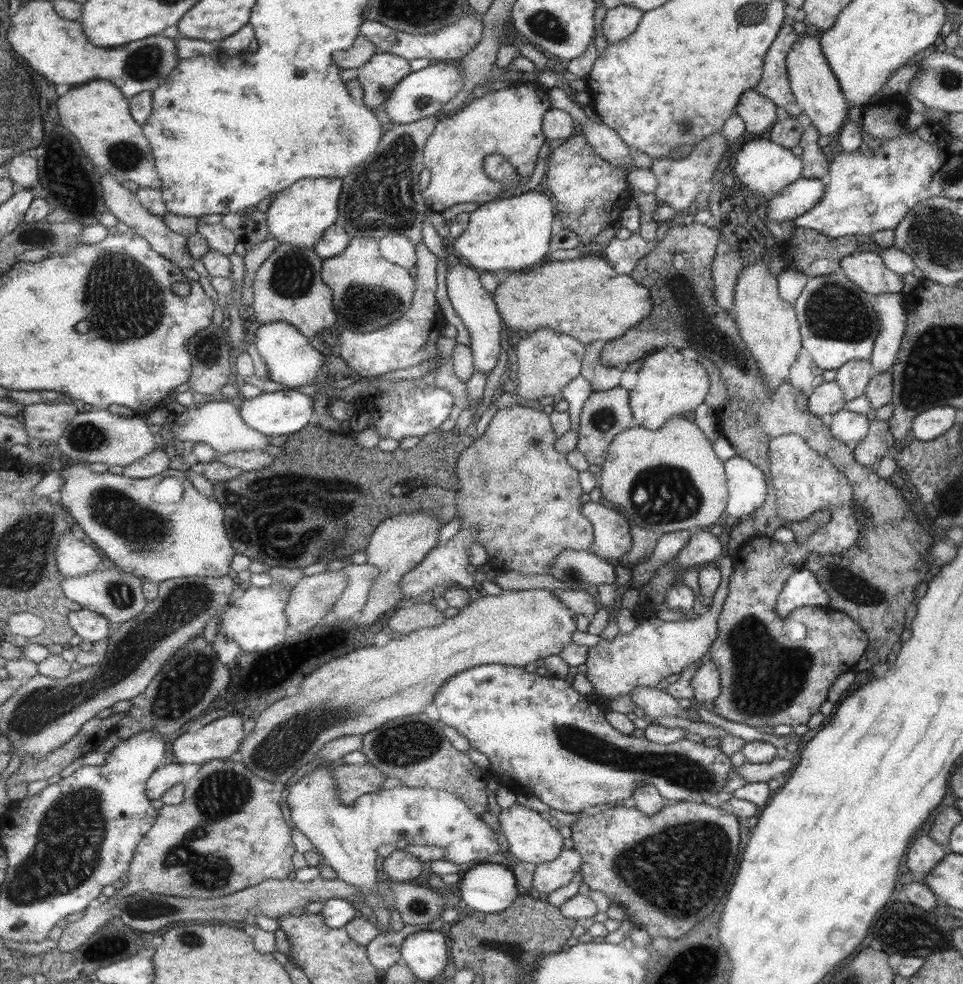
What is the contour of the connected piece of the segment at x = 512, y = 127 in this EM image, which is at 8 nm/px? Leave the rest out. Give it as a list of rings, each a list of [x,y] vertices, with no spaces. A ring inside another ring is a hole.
[[[514,82],[513,86],[482,98],[452,117],[439,120],[429,137],[424,155],[426,168],[431,170],[431,181],[421,192],[428,206],[441,213],[463,202],[488,203],[508,186],[490,178],[485,170],[485,159],[492,154],[503,155],[518,170],[520,180],[514,188],[531,178],[544,144],[549,140],[544,133],[544,116],[552,108],[550,89],[537,82]]]

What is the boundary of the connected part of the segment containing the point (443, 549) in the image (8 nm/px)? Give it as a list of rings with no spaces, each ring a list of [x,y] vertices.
[[[477,527],[470,529],[460,529],[460,531],[451,540],[448,540],[443,546],[437,546],[427,558],[423,559],[407,576],[402,578],[400,582],[400,590],[405,598],[423,596],[425,592],[429,592],[435,586],[447,587],[451,584],[462,585],[463,587],[475,586],[476,583],[471,579],[469,570],[469,548],[476,544],[476,540],[480,530]]]

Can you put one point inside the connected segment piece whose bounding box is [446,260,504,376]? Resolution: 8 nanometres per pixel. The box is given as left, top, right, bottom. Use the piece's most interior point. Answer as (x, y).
(478, 310)

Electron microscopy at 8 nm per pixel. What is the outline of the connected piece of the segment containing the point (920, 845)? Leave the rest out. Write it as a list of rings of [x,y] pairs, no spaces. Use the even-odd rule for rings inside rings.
[[[922,833],[921,836],[913,840],[908,855],[905,856],[905,866],[908,868],[908,875],[905,880],[910,879],[915,883],[923,883],[923,877],[944,855],[945,851],[942,846],[933,842],[927,834]]]

